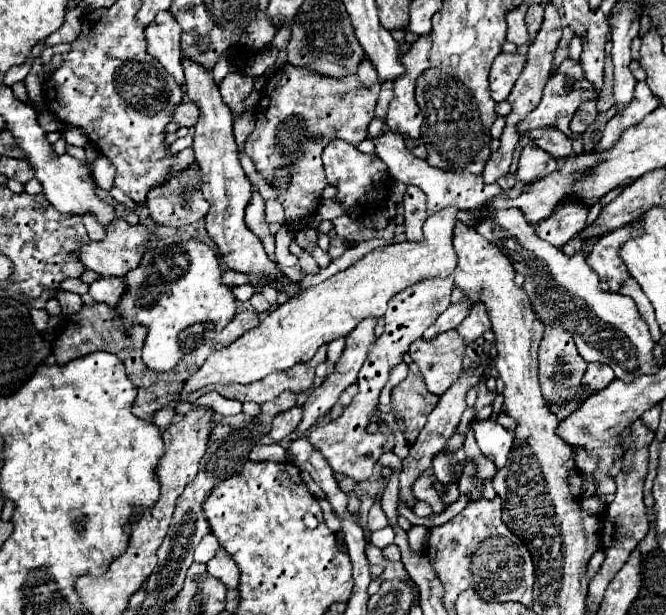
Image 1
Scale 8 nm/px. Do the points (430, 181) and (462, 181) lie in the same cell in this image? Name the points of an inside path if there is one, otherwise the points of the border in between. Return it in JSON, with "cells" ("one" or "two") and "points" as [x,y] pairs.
{"cells":"one","points":[[446,180]]}

